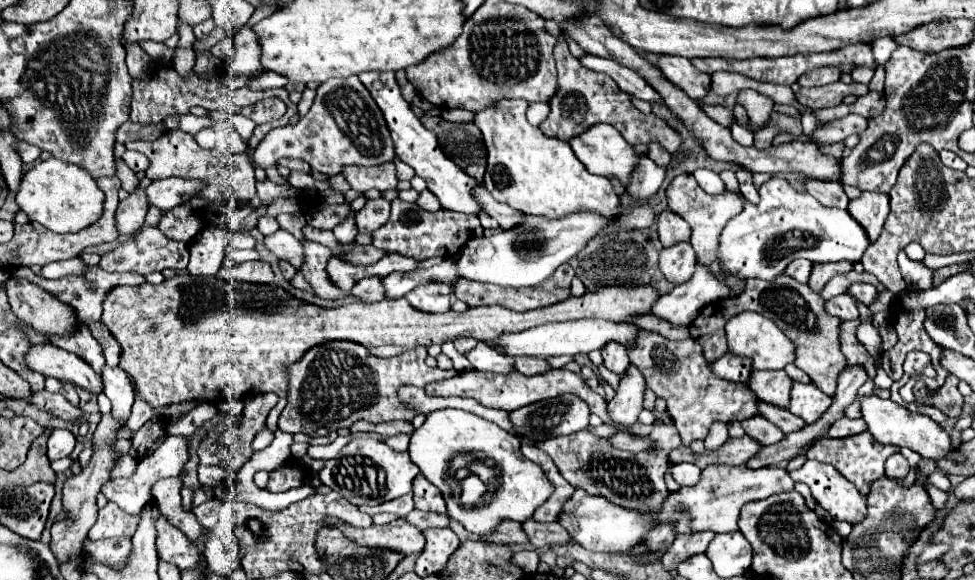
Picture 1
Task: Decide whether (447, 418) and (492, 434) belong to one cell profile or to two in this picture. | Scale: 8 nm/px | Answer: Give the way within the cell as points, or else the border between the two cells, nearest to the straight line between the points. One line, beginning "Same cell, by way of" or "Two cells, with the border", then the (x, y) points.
Same cell, by way of (467, 433)

